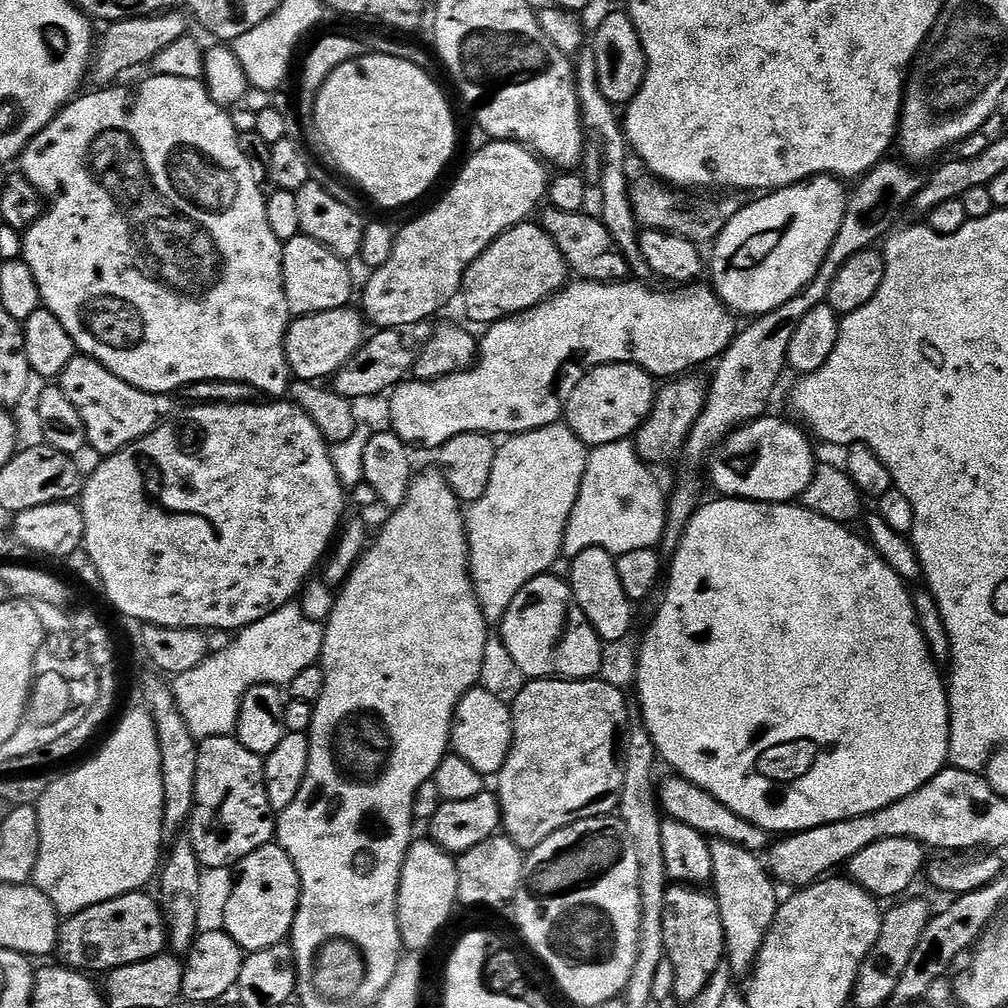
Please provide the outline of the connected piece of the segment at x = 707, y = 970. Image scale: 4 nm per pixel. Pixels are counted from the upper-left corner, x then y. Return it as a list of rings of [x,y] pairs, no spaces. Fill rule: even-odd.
[[[678,883],[668,887],[672,888],[664,892],[664,909],[660,912],[663,955],[674,966],[675,999],[691,1002],[706,989],[711,975],[718,969],[720,961],[725,959],[722,918],[716,897],[711,891]]]

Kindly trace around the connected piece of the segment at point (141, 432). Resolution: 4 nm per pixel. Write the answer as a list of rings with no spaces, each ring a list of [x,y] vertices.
[[[76,354],[66,365],[58,377],[58,386],[70,398],[74,410],[78,410],[87,447],[100,452],[101,457],[121,452],[127,444],[140,440],[177,411],[171,395],[138,390],[102,367],[99,360],[83,354]]]

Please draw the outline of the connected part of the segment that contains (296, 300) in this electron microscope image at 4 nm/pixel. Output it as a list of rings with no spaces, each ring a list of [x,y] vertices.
[[[306,235],[283,241],[282,275],[288,311],[293,317],[313,316],[326,310],[349,307],[352,296],[352,272],[349,261],[335,256],[326,246]]]

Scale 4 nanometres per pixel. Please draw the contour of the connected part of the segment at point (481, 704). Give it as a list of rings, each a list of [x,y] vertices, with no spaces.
[[[481,686],[472,688],[458,702],[456,716],[452,719],[452,743],[451,751],[461,756],[474,770],[478,770],[485,778],[492,778],[499,773],[500,768],[506,762],[508,751],[512,745],[512,713],[509,705],[499,695],[488,692]]]

